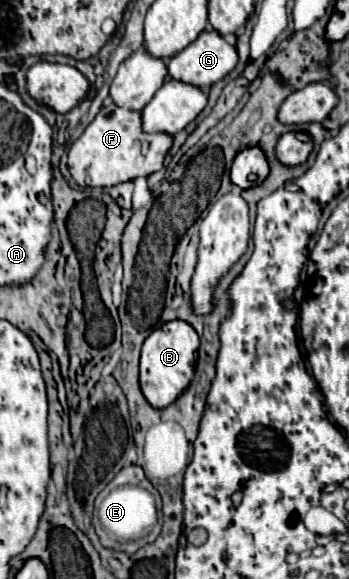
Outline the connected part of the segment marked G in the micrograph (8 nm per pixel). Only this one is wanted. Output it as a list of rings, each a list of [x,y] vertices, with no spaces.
[[[209,28],[209,30],[203,30],[199,34],[199,38],[195,42],[191,42],[187,48],[183,48],[181,52],[177,52],[167,68],[169,68],[169,74],[171,78],[175,80],[183,80],[183,82],[189,82],[189,84],[199,84],[201,88],[211,88],[215,82],[219,82],[223,76],[227,76],[237,64],[237,50],[235,46],[231,46],[217,30]]]

